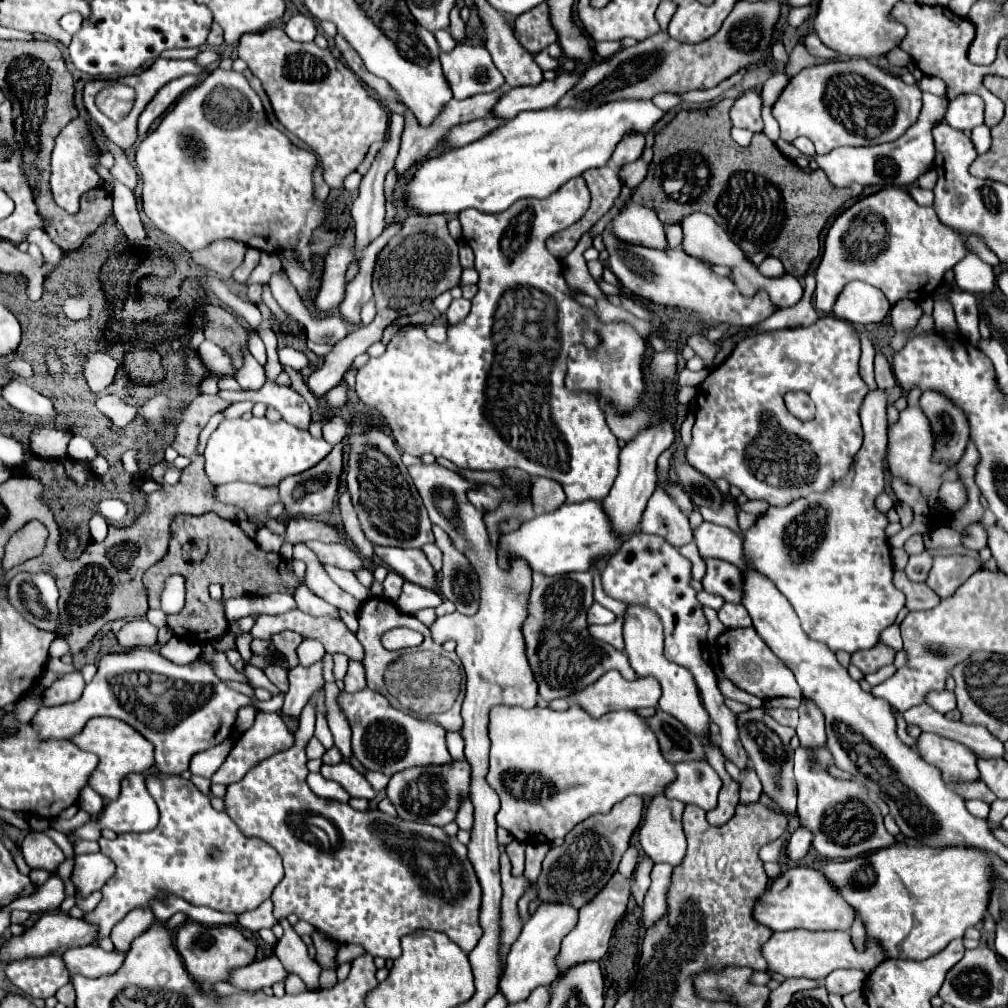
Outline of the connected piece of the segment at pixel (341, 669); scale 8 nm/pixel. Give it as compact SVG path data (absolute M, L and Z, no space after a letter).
M334 654L334 676L336 676L336 680L344 680L346 670L348 670L348 662L350 662L348 656Z

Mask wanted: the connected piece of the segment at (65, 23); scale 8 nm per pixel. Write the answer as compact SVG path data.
M70 12L70 14L66 14L66 16L62 16L60 18L60 26L66 30L66 32L70 32L70 34L76 34L78 30L80 30L80 26L82 26L82 16L80 16L80 12Z

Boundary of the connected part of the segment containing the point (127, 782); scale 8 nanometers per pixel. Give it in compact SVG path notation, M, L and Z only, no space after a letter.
M128 774L128 778L124 778L122 782L122 792L118 796L118 800L112 800L100 814L100 818L68 832L68 840L70 844L74 844L76 840L98 840L100 838L100 830L102 828L110 828L114 830L116 834L122 834L122 832L148 832L152 828L156 828L158 824L158 808L156 808L156 802L152 800L152 796L148 794L146 786L144 786L144 780L146 780L146 774Z

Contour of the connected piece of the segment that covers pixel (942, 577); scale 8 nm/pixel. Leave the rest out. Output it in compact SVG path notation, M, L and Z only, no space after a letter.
M937 556L926 578L926 584L940 596L940 600L952 596L972 572L982 564L968 556Z

